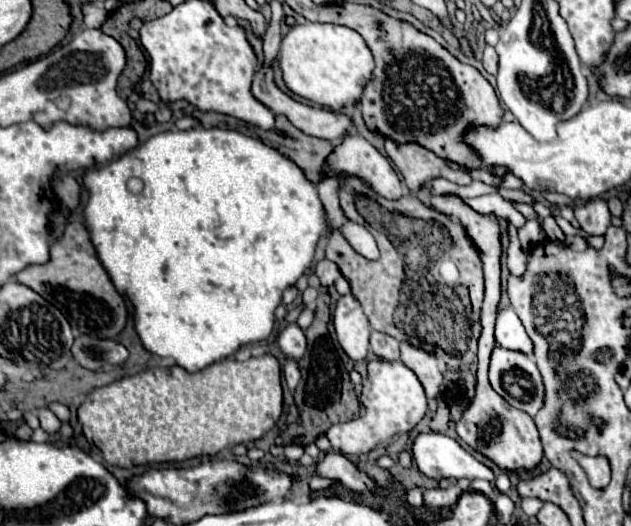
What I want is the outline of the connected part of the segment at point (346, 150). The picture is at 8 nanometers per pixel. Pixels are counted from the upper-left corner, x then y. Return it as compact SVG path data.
M354 130L342 140L342 144L336 146L334 154L328 158L326 172L328 172L328 178L330 178L330 180L326 180L326 182L322 182L322 184L318 186L318 194L320 194L322 206L324 206L324 216L326 216L326 222L328 222L328 232L340 230L340 224L336 224L334 218L330 216L330 206L334 206L336 200L338 200L338 184L340 184L340 178L342 178L344 174L356 174L356 176L368 180L368 184L370 184L380 196L384 196L384 198L398 200L398 198L404 196L404 186L402 186L400 178L396 176L396 172L392 170L390 162L388 162L368 140L364 140L362 136L358 136L358 132L354 132Z

